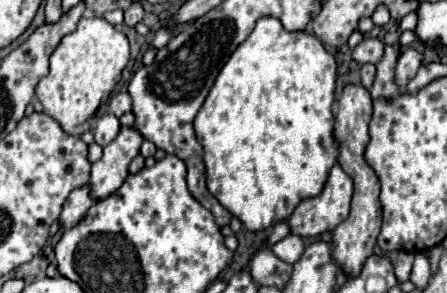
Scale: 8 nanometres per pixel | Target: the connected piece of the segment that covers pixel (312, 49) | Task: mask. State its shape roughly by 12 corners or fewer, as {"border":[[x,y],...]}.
{"border":[[260,18],[194,130],[246,230],[338,158],[336,60]]}

